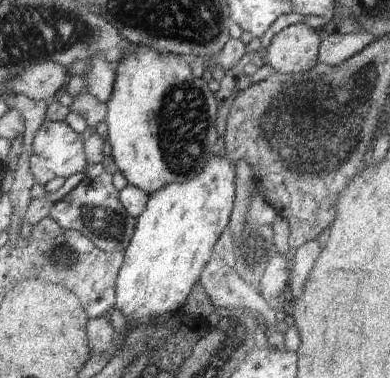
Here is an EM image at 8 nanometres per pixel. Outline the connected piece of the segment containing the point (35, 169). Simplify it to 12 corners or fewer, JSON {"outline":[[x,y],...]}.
{"outline":[[45,120],[30,172],[45,186],[85,173],[86,134],[74,121]]}

